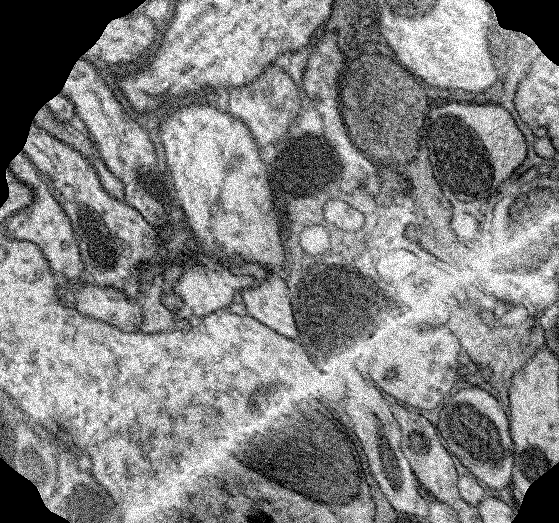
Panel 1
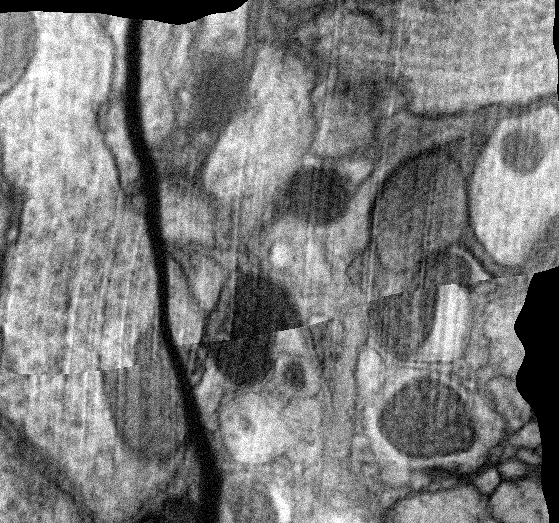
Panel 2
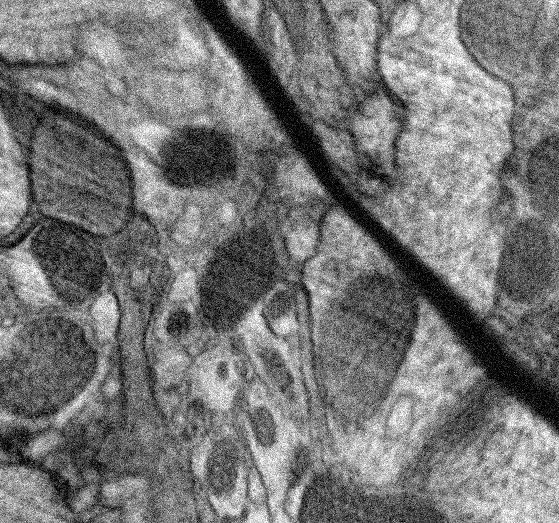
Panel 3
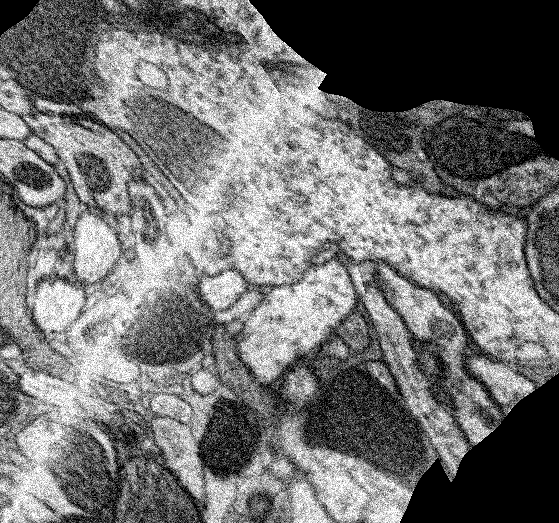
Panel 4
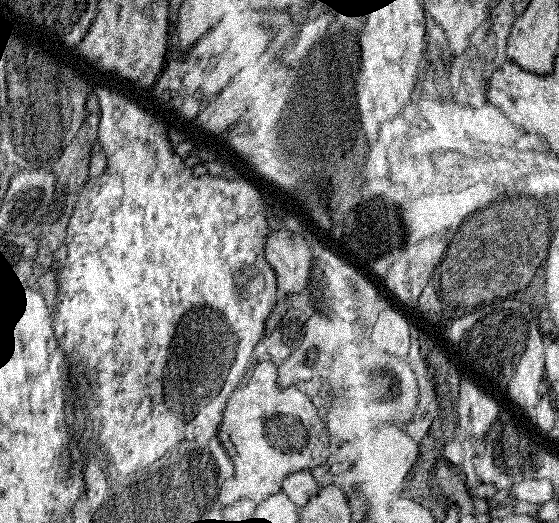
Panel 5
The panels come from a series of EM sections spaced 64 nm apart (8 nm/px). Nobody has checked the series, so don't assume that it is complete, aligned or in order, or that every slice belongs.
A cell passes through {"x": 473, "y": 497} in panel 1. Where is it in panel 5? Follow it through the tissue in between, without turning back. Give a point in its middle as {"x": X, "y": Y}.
{"x": 299, "y": 486}

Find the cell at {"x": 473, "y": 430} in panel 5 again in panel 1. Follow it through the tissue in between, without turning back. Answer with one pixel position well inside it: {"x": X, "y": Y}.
{"x": 464, "y": 226}

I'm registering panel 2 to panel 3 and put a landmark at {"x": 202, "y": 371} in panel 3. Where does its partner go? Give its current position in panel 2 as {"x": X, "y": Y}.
{"x": 269, "y": 424}

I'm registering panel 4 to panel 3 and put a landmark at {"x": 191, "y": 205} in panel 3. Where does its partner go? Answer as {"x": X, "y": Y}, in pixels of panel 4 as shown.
{"x": 190, "y": 423}

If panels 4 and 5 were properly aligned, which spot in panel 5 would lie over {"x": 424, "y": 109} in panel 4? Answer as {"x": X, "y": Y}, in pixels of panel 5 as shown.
{"x": 19, "y": 178}

